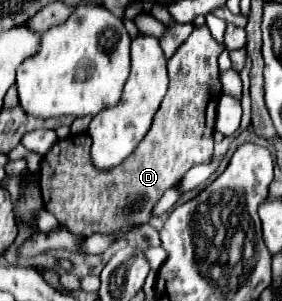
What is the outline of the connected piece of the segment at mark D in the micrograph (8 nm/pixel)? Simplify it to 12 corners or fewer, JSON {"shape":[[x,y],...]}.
{"shape":[[195,27],[139,147],[111,171],[87,133],[43,157],[45,209],[71,233],[151,219],[213,161],[217,57]]}

